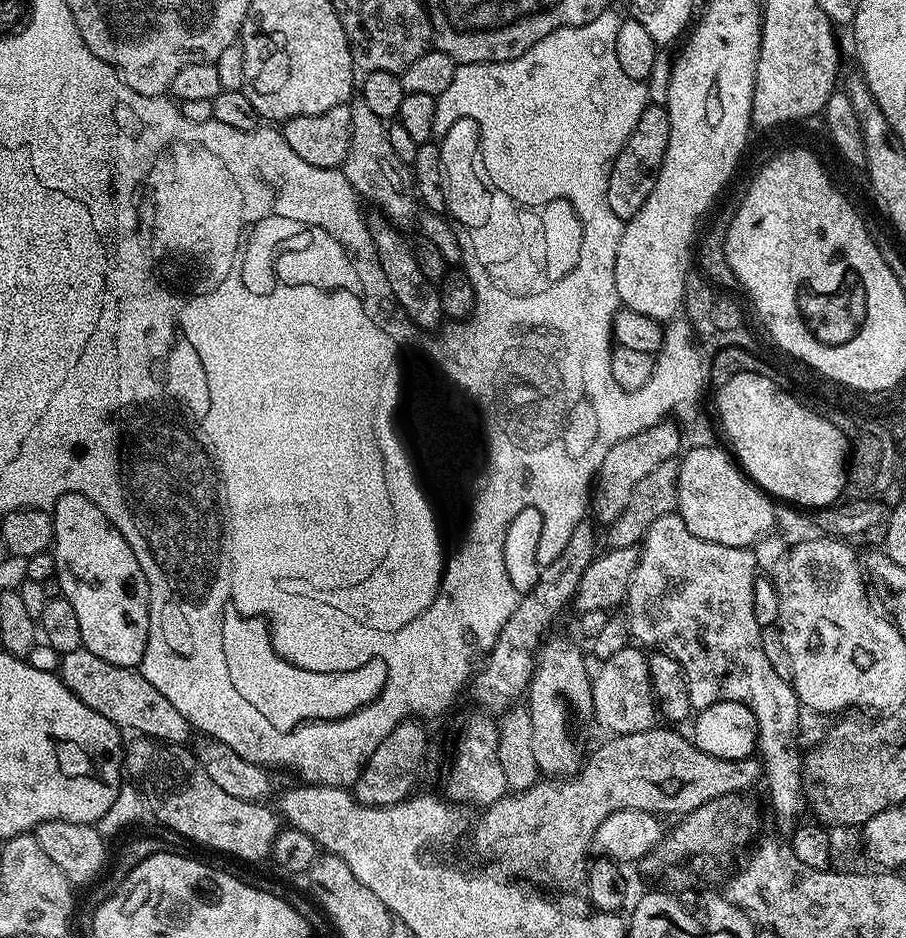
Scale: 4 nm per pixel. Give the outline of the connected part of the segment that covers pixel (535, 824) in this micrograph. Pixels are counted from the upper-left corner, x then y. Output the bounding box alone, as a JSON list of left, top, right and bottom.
[470,726,762,892]

